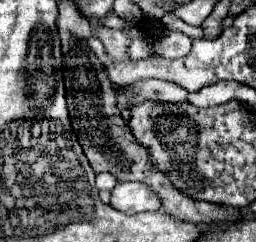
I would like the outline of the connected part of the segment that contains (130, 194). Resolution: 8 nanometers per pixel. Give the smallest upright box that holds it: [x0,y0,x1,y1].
[110,182,160,214]

